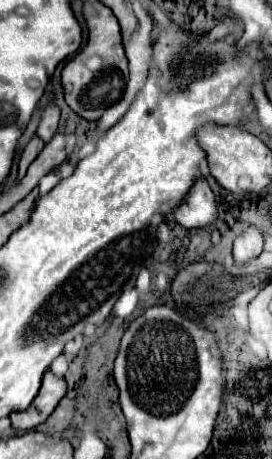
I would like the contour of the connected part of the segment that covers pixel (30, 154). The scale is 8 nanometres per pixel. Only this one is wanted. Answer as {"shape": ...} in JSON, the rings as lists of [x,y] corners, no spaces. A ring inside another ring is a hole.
{"shape":[[[33,136],[33,140],[25,146],[25,150],[23,150],[23,154],[21,154],[21,160],[19,160],[19,174],[17,174],[17,182],[25,176],[29,164],[39,156],[39,152],[43,150],[43,146],[45,146],[43,140],[39,140],[37,136]]]}

